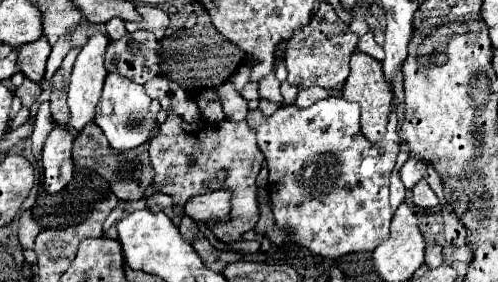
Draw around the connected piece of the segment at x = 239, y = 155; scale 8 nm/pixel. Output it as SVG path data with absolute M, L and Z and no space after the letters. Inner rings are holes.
M167 115L167 121L159 125L159 133L149 141L149 157L155 169L155 181L163 183L161 191L173 197L175 205L185 203L193 195L203 195L215 189L229 189L233 193L231 219L227 225L213 227L219 241L237 241L245 231L251 231L259 219L257 211L257 187L255 175L261 169L263 153L259 151L253 127L245 121L221 121L207 123L199 119L195 123L185 123L177 115ZM219 169L229 169L223 183L215 181Z

